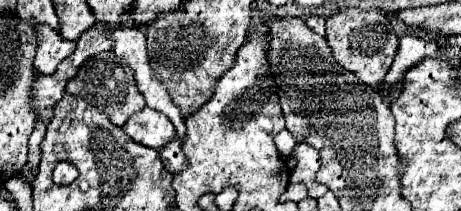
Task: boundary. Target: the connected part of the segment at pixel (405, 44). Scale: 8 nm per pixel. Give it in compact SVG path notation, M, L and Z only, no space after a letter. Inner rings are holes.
M404 34L400 38L400 46L398 46L398 54L396 54L396 60L390 68L390 72L386 74L384 82L392 82L396 80L396 76L400 76L400 72L408 70L410 66L418 64L420 60L424 58L440 58L440 48L436 46L436 42L430 42L430 40L422 40L422 38L416 38L412 34Z

